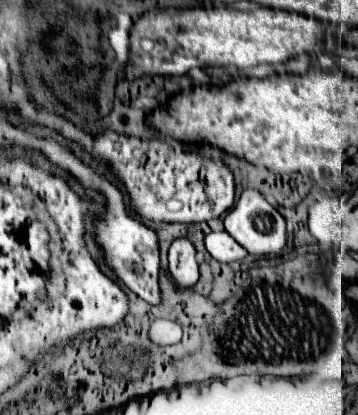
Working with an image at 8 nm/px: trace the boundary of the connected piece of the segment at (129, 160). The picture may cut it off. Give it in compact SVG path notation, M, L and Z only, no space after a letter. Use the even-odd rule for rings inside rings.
M28 97L28 105L36 113L30 119L40 121L42 125L60 131L66 139L78 141L94 157L98 157L102 161L110 161L112 163L112 173L122 179L122 183L124 183L124 187L128 191L132 209L138 215L142 215L144 219L166 221L166 223L200 223L200 221L208 221L212 217L220 217L224 211L228 211L234 205L234 189L236 189L234 173L232 173L232 169L222 159L208 159L208 157L204 157L200 153L194 153L194 151L182 151L182 147L174 147L168 137L160 137L160 139L152 139L152 141L142 141L138 137L118 135L118 133L114 133L110 129L106 129L102 135L90 135L90 133L84 133L82 129L78 129L72 121L68 121L68 119L56 115L56 113L48 113L46 109L38 109L30 101L30 97ZM204 161L206 161L206 177L202 179L200 171L204 167Z

